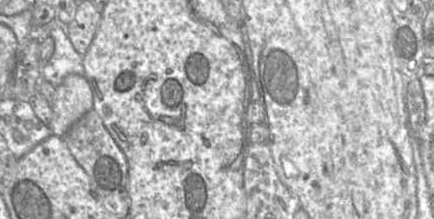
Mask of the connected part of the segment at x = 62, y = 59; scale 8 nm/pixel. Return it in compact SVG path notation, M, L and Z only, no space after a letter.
M48 23L42 26L32 26L30 40L38 40L41 43L47 37L54 40L55 49L52 57L42 69L42 79L58 87L70 74L85 76L83 56L75 50L64 30L50 26Z

